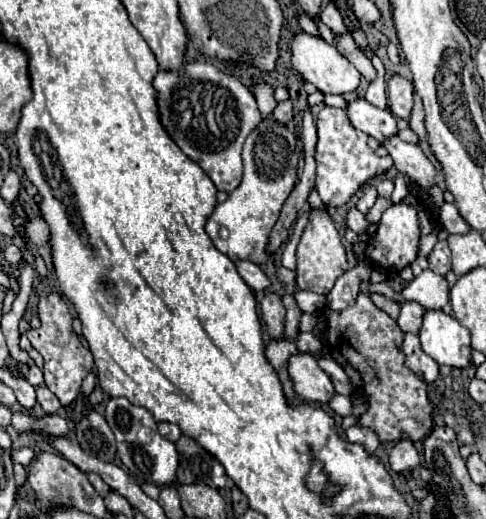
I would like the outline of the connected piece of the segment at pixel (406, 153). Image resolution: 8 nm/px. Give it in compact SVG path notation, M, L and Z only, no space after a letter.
M394 136L388 142L384 142L384 148L394 158L394 166L398 168L398 172L402 172L410 180L414 180L420 188L430 190L436 184L436 180L434 180L436 168L426 158L426 154L420 150L420 146L406 144L398 136Z

